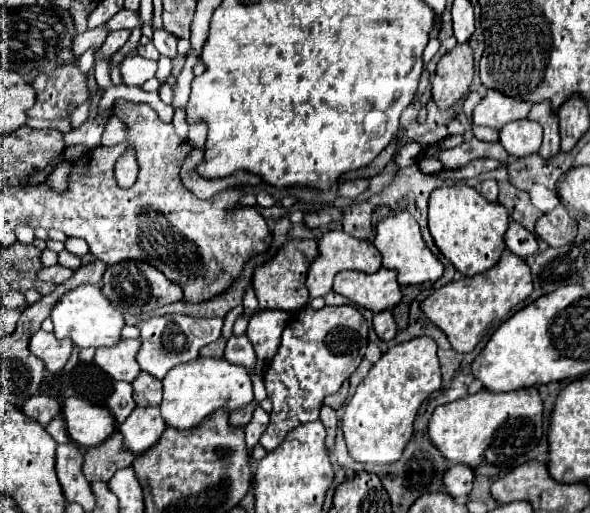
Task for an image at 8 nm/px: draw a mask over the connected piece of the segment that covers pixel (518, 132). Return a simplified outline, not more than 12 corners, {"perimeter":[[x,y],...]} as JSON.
{"perimeter":[[529,119],[511,121],[499,141],[509,155],[539,151],[541,125]]}

